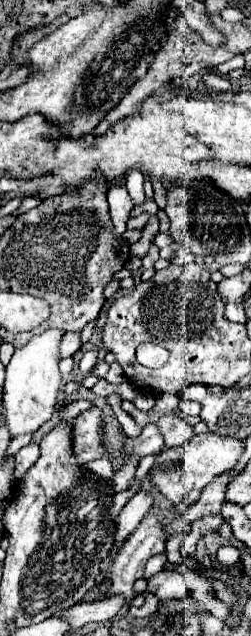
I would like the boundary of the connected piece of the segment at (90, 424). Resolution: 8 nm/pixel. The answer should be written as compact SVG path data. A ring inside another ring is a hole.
M92 407L74 419L74 453L78 453L78 463L90 463L106 453L104 439L104 413L100 407Z

